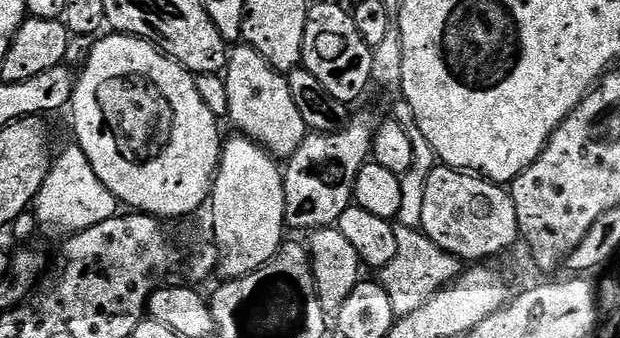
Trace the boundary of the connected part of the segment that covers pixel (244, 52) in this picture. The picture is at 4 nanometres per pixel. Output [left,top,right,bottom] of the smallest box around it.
[222,43,310,159]

